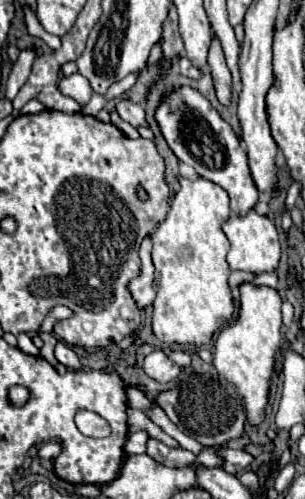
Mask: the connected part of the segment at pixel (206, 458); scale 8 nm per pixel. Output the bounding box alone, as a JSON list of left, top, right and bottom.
[196,450,222,468]

